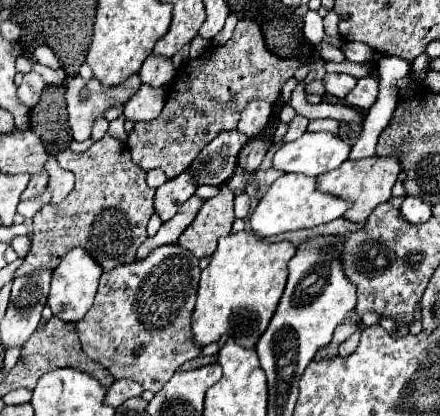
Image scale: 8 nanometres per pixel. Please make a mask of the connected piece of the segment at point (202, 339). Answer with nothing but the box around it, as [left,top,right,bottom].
[192,232,296,348]

